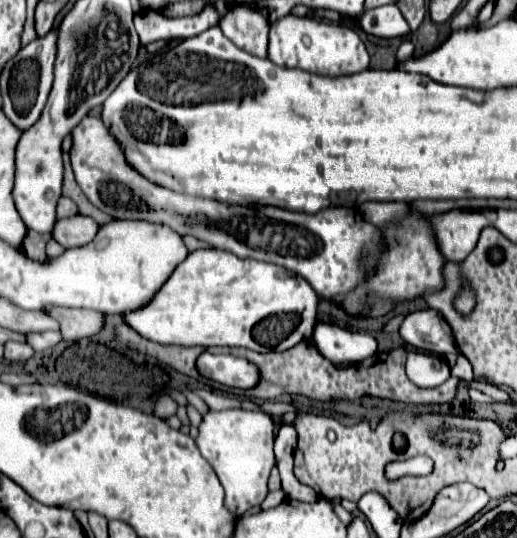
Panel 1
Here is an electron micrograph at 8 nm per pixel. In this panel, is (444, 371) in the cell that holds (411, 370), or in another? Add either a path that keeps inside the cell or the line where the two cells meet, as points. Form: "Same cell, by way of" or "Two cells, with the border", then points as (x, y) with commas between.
Same cell, by way of (427, 375)

